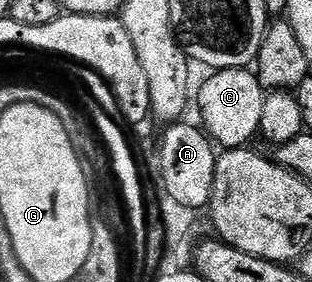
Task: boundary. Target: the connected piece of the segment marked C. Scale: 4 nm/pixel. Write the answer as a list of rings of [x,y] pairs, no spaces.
[[[227,69],[219,70],[208,76],[198,93],[198,105],[202,119],[200,119],[205,132],[220,146],[223,150],[245,148],[251,141],[252,137],[259,134],[262,119],[262,103],[266,96],[266,91],[261,87],[255,72],[245,69]]]

